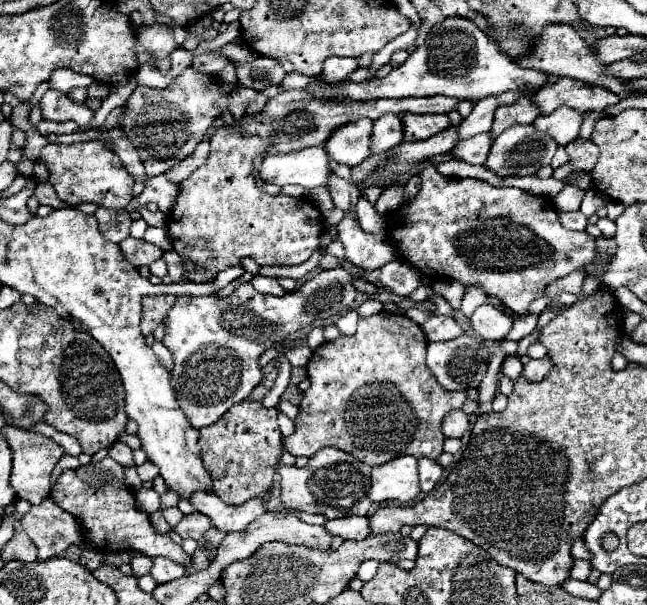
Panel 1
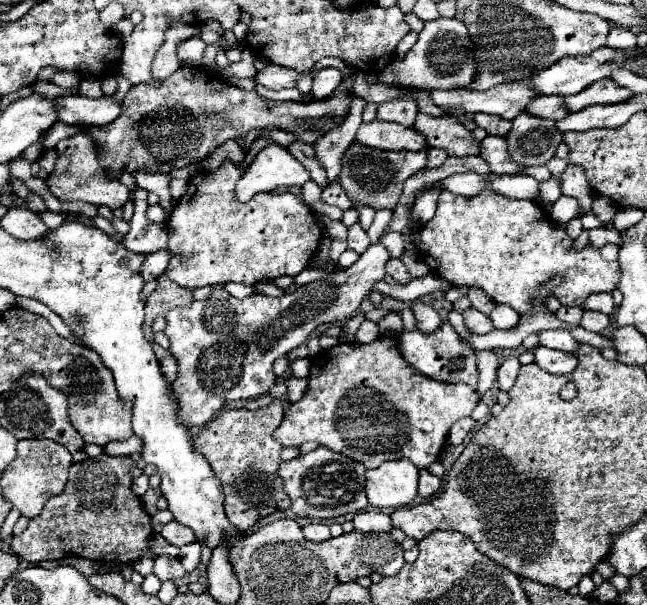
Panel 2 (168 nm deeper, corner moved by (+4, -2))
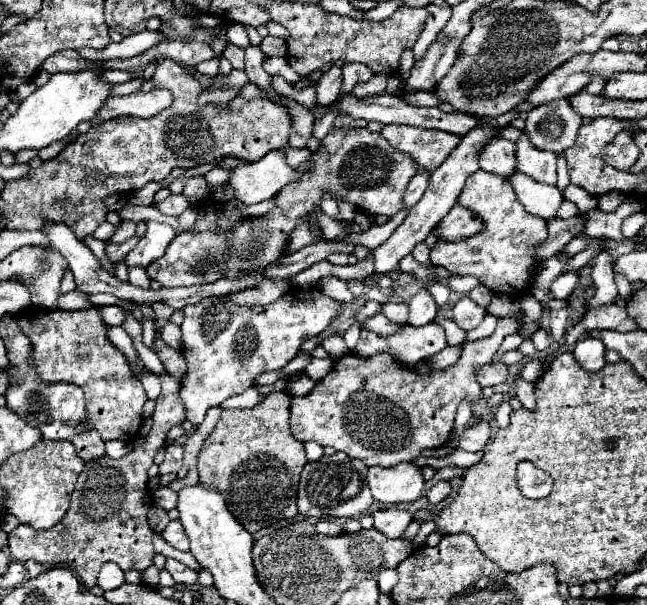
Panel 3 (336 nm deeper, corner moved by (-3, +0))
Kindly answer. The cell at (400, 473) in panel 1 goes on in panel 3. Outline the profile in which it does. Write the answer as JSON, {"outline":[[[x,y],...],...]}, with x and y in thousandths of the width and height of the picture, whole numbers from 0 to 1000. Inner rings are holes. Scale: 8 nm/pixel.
{"outline":[[[618,764],[606,774],[569,774],[569,803],[584,830],[624,833],[649,823],[658,797],[646,770]]]}

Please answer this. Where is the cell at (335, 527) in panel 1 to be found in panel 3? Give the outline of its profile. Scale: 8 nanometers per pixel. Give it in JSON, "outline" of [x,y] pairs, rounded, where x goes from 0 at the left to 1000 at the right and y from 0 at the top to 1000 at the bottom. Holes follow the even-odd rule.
{"outline":[[[587,843],[578,846],[578,873],[587,876],[600,889],[618,889],[628,869],[637,863],[637,850],[628,843]]]}

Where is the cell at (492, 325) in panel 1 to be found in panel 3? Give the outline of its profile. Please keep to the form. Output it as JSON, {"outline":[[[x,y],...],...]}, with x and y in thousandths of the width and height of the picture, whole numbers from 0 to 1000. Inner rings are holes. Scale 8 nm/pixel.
{"outline":[[[723,489],[711,493],[705,499],[705,506],[699,509],[699,529],[720,549],[736,542],[745,532],[745,526],[748,526],[748,512],[733,496],[726,496]]]}

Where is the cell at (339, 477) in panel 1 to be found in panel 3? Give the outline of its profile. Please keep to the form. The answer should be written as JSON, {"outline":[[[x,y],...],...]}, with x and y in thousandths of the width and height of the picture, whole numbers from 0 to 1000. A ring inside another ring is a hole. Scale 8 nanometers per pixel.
{"outline":[[[519,747],[513,754],[501,754],[491,764],[479,764],[467,777],[464,803],[461,803],[461,846],[467,853],[532,853],[532,856],[550,856],[560,853],[569,836],[578,830],[569,800],[563,797],[566,787],[566,767],[556,760],[547,760],[529,747]]]}

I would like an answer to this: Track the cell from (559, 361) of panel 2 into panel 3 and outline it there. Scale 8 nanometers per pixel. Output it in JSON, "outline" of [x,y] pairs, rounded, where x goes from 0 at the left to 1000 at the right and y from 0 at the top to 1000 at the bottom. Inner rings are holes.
{"outline":[[[900,559],[890,569],[887,588],[890,588],[893,602],[912,615],[930,612],[937,602],[937,575],[934,575],[930,562],[924,562],[924,559]]]}

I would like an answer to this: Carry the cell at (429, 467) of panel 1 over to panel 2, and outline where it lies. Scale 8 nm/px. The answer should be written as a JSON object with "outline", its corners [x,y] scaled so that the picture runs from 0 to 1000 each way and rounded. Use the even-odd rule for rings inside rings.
{"outline":[[[648,777],[648,820],[660,823],[682,807],[682,790],[669,787],[663,777]]]}

